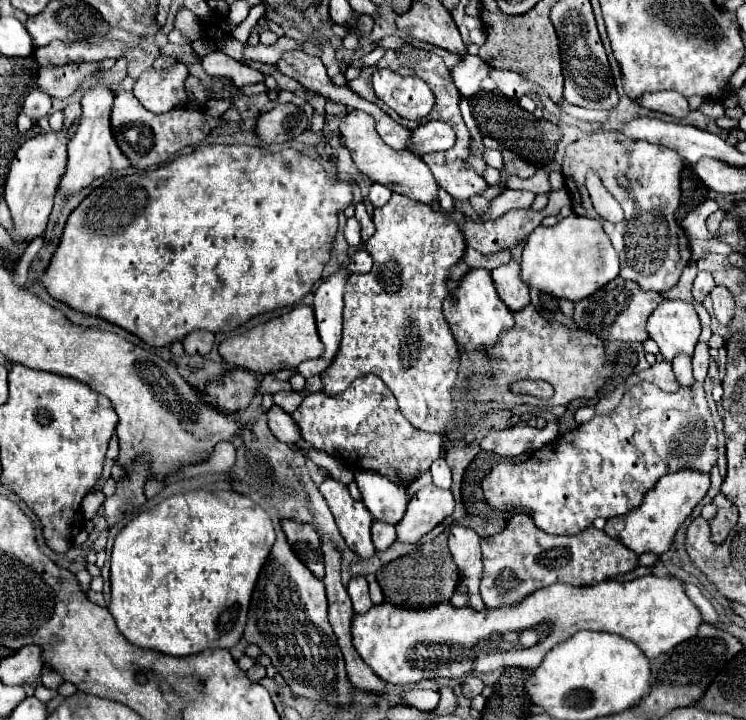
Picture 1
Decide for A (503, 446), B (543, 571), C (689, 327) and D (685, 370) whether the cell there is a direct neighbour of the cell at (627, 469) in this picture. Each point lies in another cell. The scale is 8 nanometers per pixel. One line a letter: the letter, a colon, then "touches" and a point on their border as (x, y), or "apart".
A: touches (544, 444)
B: touches (556, 534)
C: touches (694, 348)
D: touches (692, 375)

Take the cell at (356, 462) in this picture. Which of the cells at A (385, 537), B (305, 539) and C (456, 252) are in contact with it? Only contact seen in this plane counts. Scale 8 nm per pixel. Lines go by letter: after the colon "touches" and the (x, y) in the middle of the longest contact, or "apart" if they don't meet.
A: apart
B: apart
C: touches (394, 398)

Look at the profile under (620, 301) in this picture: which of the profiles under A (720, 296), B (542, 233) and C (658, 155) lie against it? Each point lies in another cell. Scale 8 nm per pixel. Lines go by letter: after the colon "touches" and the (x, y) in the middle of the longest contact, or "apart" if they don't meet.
A: apart
B: touches (597, 290)
C: touches (640, 285)

